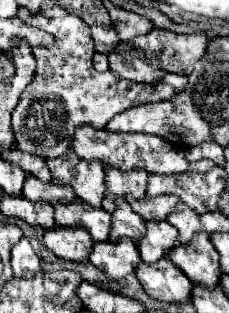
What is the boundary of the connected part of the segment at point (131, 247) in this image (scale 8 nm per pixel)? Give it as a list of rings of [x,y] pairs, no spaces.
[[[121,238],[115,242],[99,242],[93,246],[89,262],[107,274],[113,280],[123,280],[135,274],[135,266],[139,266],[139,250],[135,242],[129,238]]]

